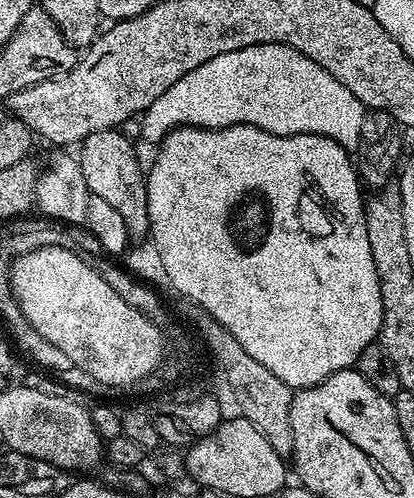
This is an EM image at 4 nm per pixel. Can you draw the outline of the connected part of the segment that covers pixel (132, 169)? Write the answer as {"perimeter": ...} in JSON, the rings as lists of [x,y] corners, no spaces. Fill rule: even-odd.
{"perimeter":[[[121,128],[116,129],[105,129],[104,131],[96,131],[92,135],[88,135],[83,141],[80,143],[80,150],[82,149],[82,153],[79,152],[77,154],[78,162],[80,163],[80,171],[84,171],[84,183],[88,187],[88,191],[90,192],[91,197],[99,197],[100,199],[104,199],[120,216],[124,219],[124,227],[128,227],[128,235],[131,239],[138,239],[138,237],[145,238],[147,234],[150,232],[150,220],[148,219],[148,191],[146,190],[146,179],[144,176],[144,165],[142,169],[142,165],[138,162],[138,153],[134,150],[134,145],[129,141],[128,138],[122,134],[123,130]]]}

